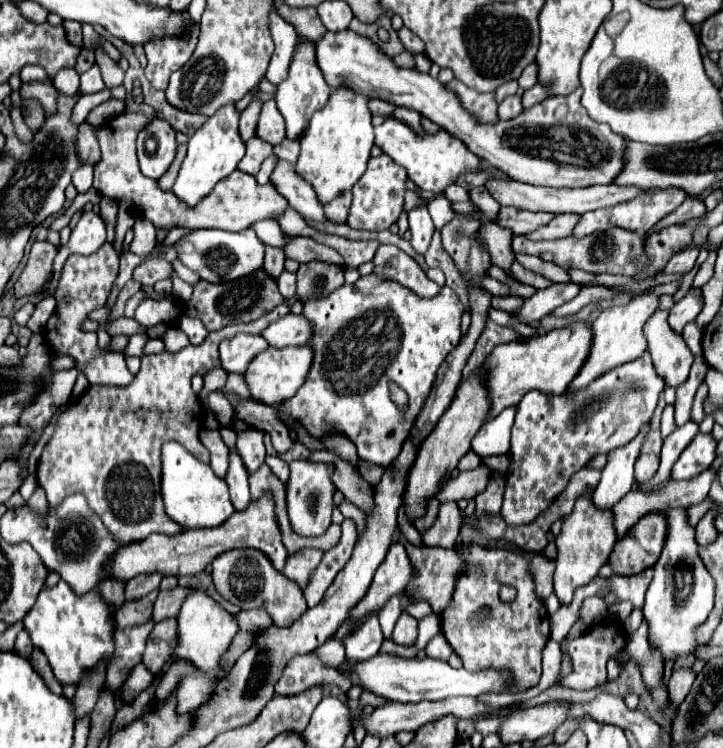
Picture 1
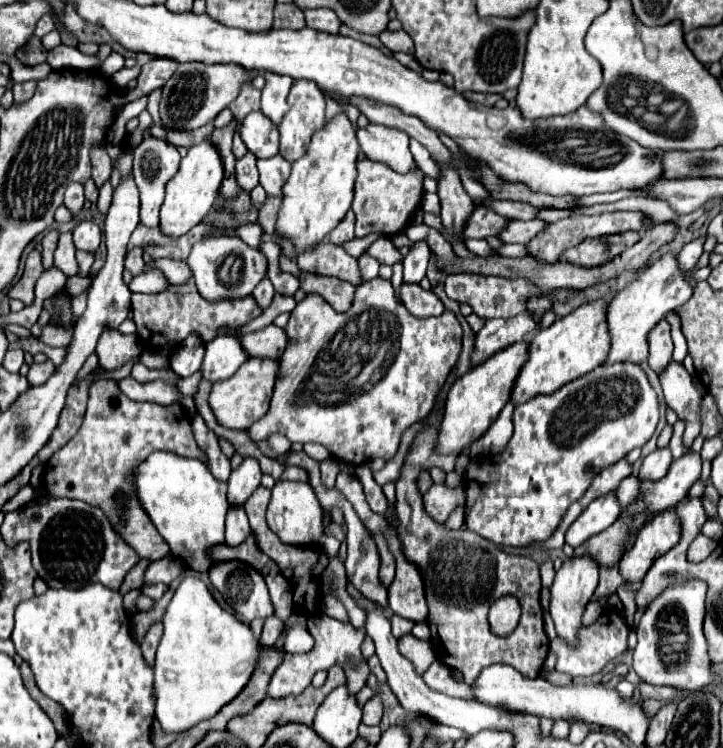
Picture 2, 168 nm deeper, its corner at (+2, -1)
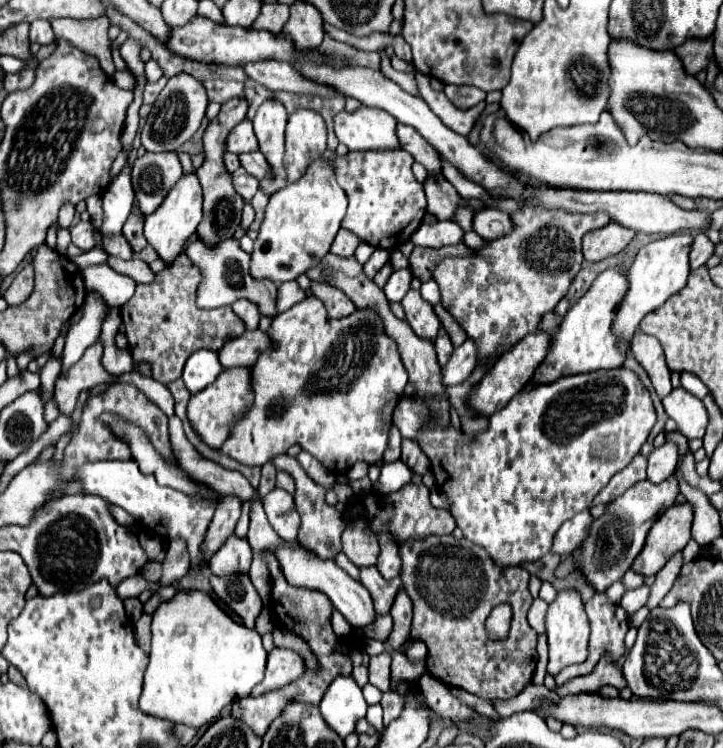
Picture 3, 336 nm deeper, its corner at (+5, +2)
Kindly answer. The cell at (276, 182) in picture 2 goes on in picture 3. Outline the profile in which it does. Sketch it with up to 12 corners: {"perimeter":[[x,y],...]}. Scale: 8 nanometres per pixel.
{"perimeter":[[259,151],[241,153],[247,173],[267,177],[267,161]]}

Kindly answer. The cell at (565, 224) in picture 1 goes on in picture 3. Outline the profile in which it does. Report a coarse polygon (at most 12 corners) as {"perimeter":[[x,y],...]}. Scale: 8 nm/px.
{"perimeter":[[483,207],[473,213],[473,229],[485,241],[511,231],[505,211]]}

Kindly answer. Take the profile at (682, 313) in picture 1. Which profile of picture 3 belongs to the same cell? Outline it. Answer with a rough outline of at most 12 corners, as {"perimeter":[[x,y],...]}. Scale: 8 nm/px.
{"perimeter":[[635,333],[631,353],[647,371],[659,399],[671,393],[663,347]]}

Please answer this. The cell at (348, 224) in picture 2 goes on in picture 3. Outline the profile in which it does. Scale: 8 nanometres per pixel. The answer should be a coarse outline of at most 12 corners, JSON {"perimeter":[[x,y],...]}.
{"perimeter":[[351,231],[337,233],[331,253],[351,257],[359,243]]}

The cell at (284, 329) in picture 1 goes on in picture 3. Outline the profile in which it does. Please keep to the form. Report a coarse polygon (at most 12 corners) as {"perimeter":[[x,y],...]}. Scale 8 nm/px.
{"perimeter":[[245,331],[219,349],[223,369],[251,367],[271,345],[267,333]]}

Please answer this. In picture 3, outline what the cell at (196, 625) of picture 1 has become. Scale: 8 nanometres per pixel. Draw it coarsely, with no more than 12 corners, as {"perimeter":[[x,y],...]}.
{"perimeter":[[203,591],[153,613],[139,707],[191,727],[263,679],[261,635]]}

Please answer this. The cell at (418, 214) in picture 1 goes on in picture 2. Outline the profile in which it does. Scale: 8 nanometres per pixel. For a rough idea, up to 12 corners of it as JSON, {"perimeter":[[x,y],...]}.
{"perimeter":[[424,240],[404,256],[404,282],[426,276],[430,248]]}

